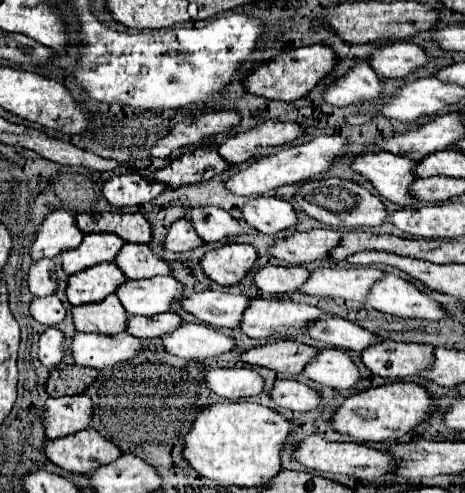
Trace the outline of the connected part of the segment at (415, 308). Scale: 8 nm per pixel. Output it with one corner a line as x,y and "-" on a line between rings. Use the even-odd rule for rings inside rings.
385,273
375,281
365,299
367,307
405,319
445,319
445,311
427,295
415,289
409,281

